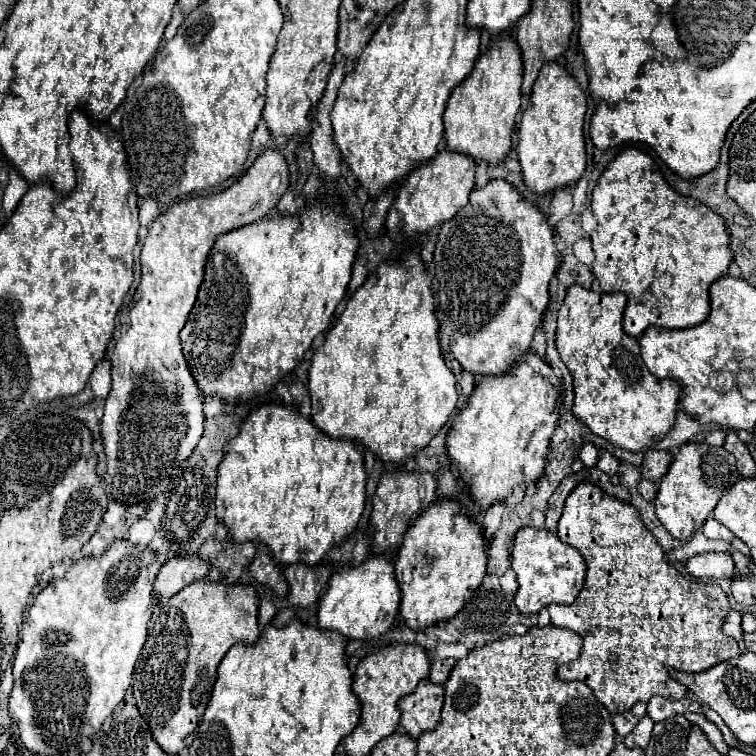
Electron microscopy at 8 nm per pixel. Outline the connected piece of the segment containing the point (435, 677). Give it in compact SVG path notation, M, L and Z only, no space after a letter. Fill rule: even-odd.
M448 658L448 660L434 660L432 670L430 670L430 680L436 682L436 684L444 684L448 680L450 670L452 670L454 664L456 662L452 658Z

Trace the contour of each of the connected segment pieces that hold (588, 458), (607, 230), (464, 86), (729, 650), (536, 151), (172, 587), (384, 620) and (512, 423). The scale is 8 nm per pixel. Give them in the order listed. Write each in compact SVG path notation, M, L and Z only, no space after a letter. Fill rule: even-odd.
M592 442L584 444L584 448L580 450L580 460L584 462L586 468L596 466L596 462L598 462L598 450L596 450L596 446Z
M624 148L608 164L592 192L592 214L598 222L590 234L596 254L592 272L600 280L602 292L624 292L628 296L622 326L630 336L640 338L648 326L690 328L704 322L710 312L708 288L714 280L728 274L728 266L734 258L722 216L706 204L702 206L702 202L676 192L662 178L662 172L656 170L652 156L638 148Z
M498 36L488 46L470 76L452 90L444 112L444 138L450 152L472 156L478 164L500 166L512 150L512 134L516 128L516 114L520 110L522 58L516 42L508 36Z
M580 482L566 498L558 532L562 542L580 550L588 566L586 582L578 598L570 606L548 606L554 626L574 630L582 634L584 640L578 660L558 668L560 680L586 682L612 714L620 714L628 712L636 702L648 702L652 696L662 694L664 668L672 666L684 672L702 672L740 654L738 642L722 632L722 622L730 612L730 600L724 590L714 582L698 580L696 584L692 578L672 568L662 546L644 526L632 504L618 502L592 482Z
M548 62L540 70L526 112L518 128L518 160L524 174L524 184L532 194L550 194L558 188L566 188L578 182L586 170L584 148L584 114L586 96L578 88L576 80L558 62Z
M184 556L184 558L168 560L156 576L156 588L154 588L156 598L158 600L170 600L186 584L190 584L198 578L204 578L208 574L208 568L210 566L204 564L196 556Z
M370 556L360 566L344 566L330 578L328 592L318 602L318 628L342 634L348 640L370 640L386 634L398 614L400 588L392 562L384 556Z
M526 352L506 374L486 376L474 388L466 408L454 418L450 426L450 432L446 436L446 454L480 510L488 510L494 502L504 502L508 496L512 496L514 488L528 490L544 476L550 438L558 420L560 396L562 384L554 376L552 368L534 352Z

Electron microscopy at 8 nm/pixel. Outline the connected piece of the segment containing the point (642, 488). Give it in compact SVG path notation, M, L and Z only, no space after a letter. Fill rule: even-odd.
M640 480L638 492L640 492L640 496L644 500L654 500L654 496L656 496L656 484L650 482L650 480Z

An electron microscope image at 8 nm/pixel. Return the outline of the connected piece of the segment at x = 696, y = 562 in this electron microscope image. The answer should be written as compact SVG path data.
M702 552L692 556L686 562L686 568L694 578L704 580L730 580L736 576L730 552Z

